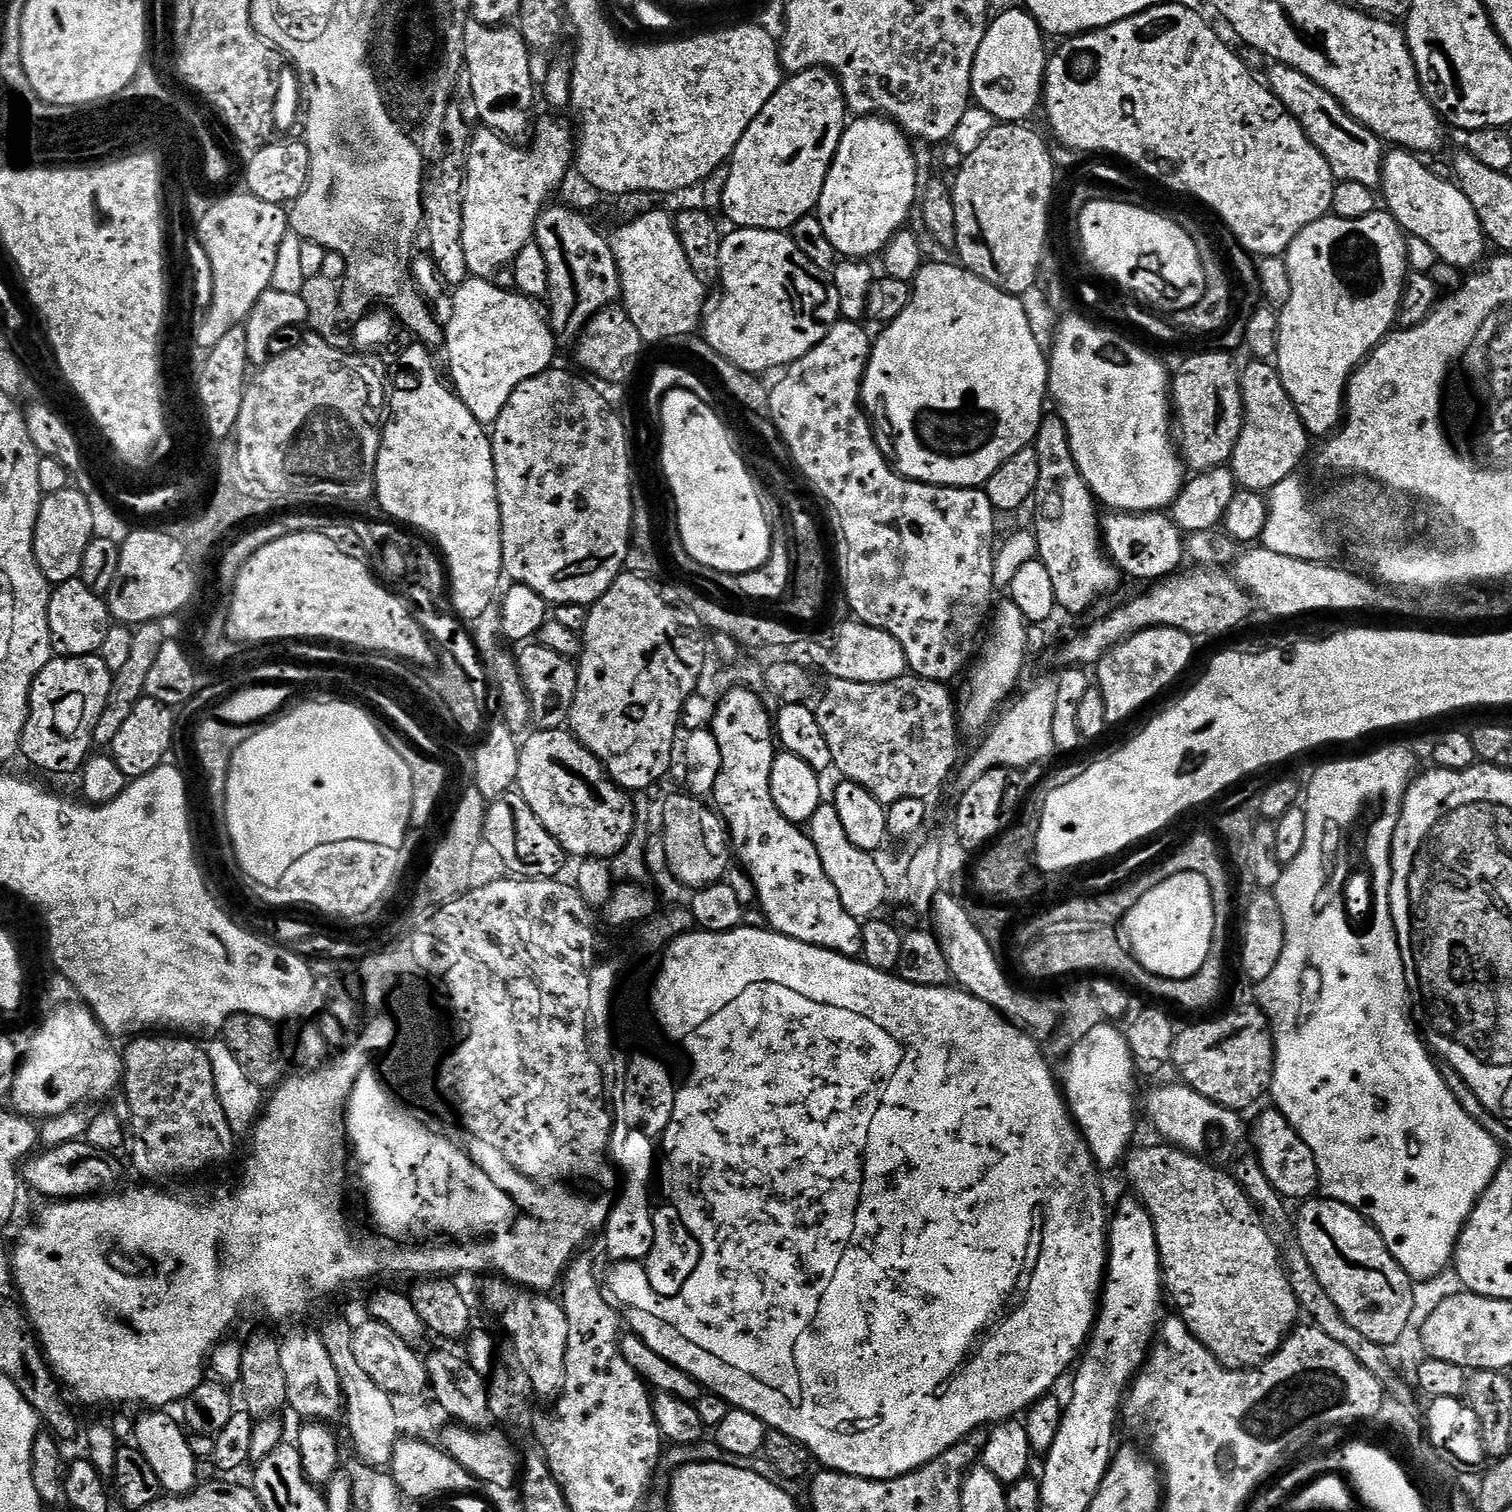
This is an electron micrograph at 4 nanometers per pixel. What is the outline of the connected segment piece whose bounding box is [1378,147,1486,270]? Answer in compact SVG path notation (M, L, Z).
M1397 147L1385 155L1378 189L1383 207L1411 239L1413 236L1421 240L1421 245L1434 253L1441 265L1475 269L1485 259L1486 237L1474 206L1470 206L1470 200L1456 182L1435 176L1431 167L1420 160L1423 159L1419 155Z

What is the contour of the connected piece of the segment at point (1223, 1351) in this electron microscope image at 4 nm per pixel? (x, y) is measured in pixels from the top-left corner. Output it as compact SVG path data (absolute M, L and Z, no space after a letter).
M1160 1146L1164 1148L1140 1148L1135 1152L1135 1150L1129 1151L1126 1156L1126 1163L1123 1165L1122 1171L1124 1170L1125 1174L1128 1175L1128 1180L1132 1183L1132 1188L1135 1195L1140 1199L1144 1205L1146 1206L1146 1210L1150 1210L1150 1218L1154 1222L1154 1230L1158 1234L1158 1242L1156 1245L1158 1246L1158 1250L1160 1251L1160 1264L1164 1267L1164 1287L1166 1289L1167 1295L1170 1297L1171 1303L1172 1300L1174 1303L1180 1307L1180 1316L1183 1323L1186 1325L1189 1332L1192 1333L1193 1336L1196 1337L1197 1340L1200 1341L1201 1344L1204 1345L1205 1348L1211 1352L1212 1357L1216 1359L1220 1364L1224 1365L1225 1368L1259 1368L1260 1365L1265 1364L1269 1358L1271 1358L1275 1352L1280 1351L1280 1347L1284 1345L1284 1341L1286 1337L1297 1327L1298 1321L1296 1319L1301 1319L1302 1309L1300 1304L1296 1301L1296 1295L1294 1294L1294 1290L1292 1289L1292 1283L1288 1281L1288 1274L1286 1271L1285 1261L1280 1261L1280 1252L1276 1249L1276 1244L1272 1241L1272 1236L1267 1232L1266 1229L1263 1228L1265 1225L1262 1223L1262 1217L1259 1212L1257 1212L1256 1207L1250 1202L1250 1198L1247 1194L1244 1193L1243 1190L1240 1189L1240 1185L1236 1183L1235 1180L1232 1179L1231 1175L1227 1171L1224 1172L1215 1172L1214 1169L1211 1168L1210 1165L1207 1164L1207 1159L1201 1158L1199 1155L1193 1154L1191 1152L1185 1152L1179 1148L1174 1148L1171 1146Z

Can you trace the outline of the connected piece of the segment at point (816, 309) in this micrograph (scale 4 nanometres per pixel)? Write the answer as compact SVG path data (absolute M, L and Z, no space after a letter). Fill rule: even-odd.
M737 228L731 229L732 233L725 235L720 242L720 253L716 259L718 265L718 281L724 287L724 293L720 296L720 301L716 305L707 309L706 315L702 320L702 337L706 343L714 348L722 358L728 359L740 368L744 368L748 372L755 374L764 374L771 368L783 370L789 364L793 364L798 358L802 358L806 354L810 354L810 350L814 350L814 346L818 346L818 342L822 342L822 338L826 338L826 334L841 319L840 303L838 302L838 290L825 277L822 272L815 268L814 263L802 252L792 240L788 232L775 232L774 230L758 230L757 228Z

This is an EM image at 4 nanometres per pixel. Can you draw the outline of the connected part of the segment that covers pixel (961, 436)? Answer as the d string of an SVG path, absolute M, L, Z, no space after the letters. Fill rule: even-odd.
M928 262L921 267L912 284L910 302L893 320L883 325L884 333L875 337L872 353L868 356L868 365L864 371L864 380L860 383L860 399L865 413L874 421L877 429L888 427L892 431L892 448L896 451L894 467L901 476L908 480L920 480L923 484L941 484L943 488L978 488L987 485L989 478L1010 458L1014 458L1018 450L1029 447L1035 441L1040 421L1046 415L1044 399L1047 401L1050 396L1048 356L1045 349L1044 352L1040 349L1040 344L1032 333L1032 324L1020 303L1017 297L1009 296L1007 292L995 288L993 284L975 276L959 263Z

